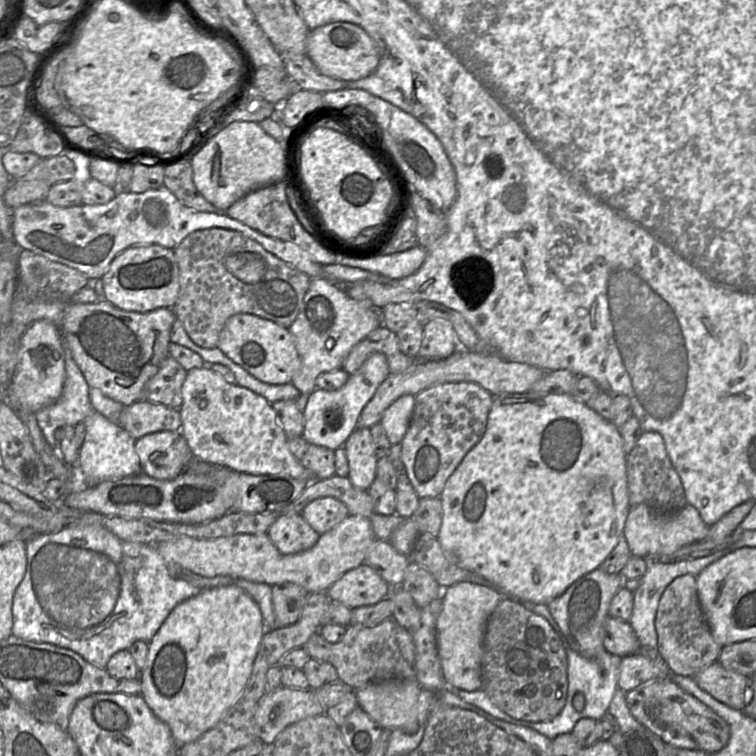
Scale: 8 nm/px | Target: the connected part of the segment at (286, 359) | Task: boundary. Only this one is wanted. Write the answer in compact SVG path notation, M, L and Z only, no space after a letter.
M239 313L231 316L219 335L217 347L233 362L267 384L291 383L301 366L290 330L253 314Z

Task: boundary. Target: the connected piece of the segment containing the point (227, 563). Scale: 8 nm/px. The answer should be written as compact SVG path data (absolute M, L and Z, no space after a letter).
M349 515L328 532L321 534L317 543L305 551L284 555L278 551L266 533L237 534L217 539L198 540L181 538L175 541L163 541L156 544L159 554L168 562L176 563L181 567L200 576L212 578L216 576L231 576L256 583L265 583L270 586L285 583L295 583L304 587L310 594L326 592L328 588L340 579L346 572L365 563L367 553L377 538L370 517Z

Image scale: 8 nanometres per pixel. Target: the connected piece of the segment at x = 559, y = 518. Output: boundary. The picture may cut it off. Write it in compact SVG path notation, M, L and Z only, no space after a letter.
M511 393L494 396L488 415L486 431L481 440L466 454L460 465L449 477L441 495L443 521L438 539L443 549L459 556L461 568L478 573L486 578L496 590L518 601L548 604L563 594L582 576L599 568L622 538L629 513L626 454L623 438L611 421L600 416L584 402L565 394Z

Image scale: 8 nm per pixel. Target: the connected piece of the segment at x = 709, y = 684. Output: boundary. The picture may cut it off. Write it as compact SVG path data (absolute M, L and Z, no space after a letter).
M718 660L694 678L701 689L735 710L742 711L752 700L751 677L726 669Z

